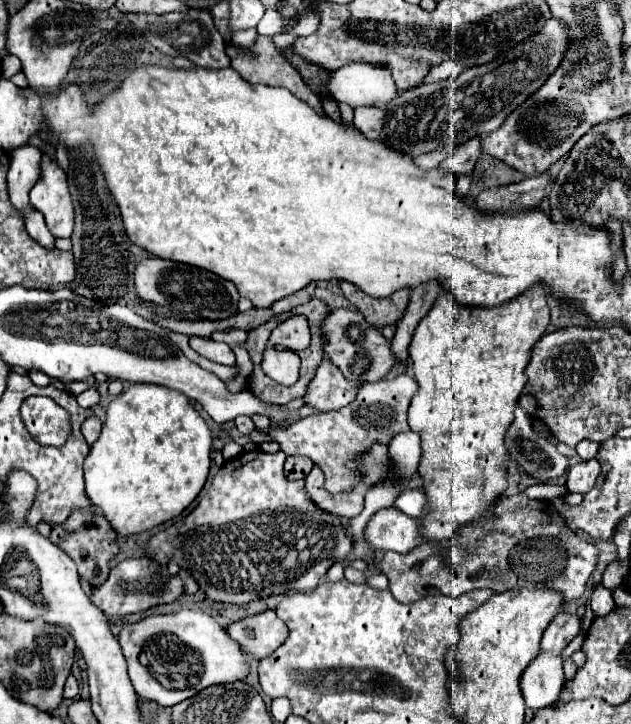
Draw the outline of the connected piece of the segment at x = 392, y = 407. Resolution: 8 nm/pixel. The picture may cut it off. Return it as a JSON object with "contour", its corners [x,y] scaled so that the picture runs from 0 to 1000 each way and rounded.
{"contour":[[[635,517],[623,525],[601,528],[572,528],[566,550],[531,569],[493,572],[480,580],[471,580],[458,588],[433,588],[423,599],[429,608],[439,608],[445,622],[455,630],[487,630],[502,641],[515,655],[515,674],[525,682],[556,680],[575,660],[566,646],[566,630],[582,624],[591,613],[616,613],[623,602],[648,594],[645,588],[645,564],[661,539],[661,530],[651,519]]]}

